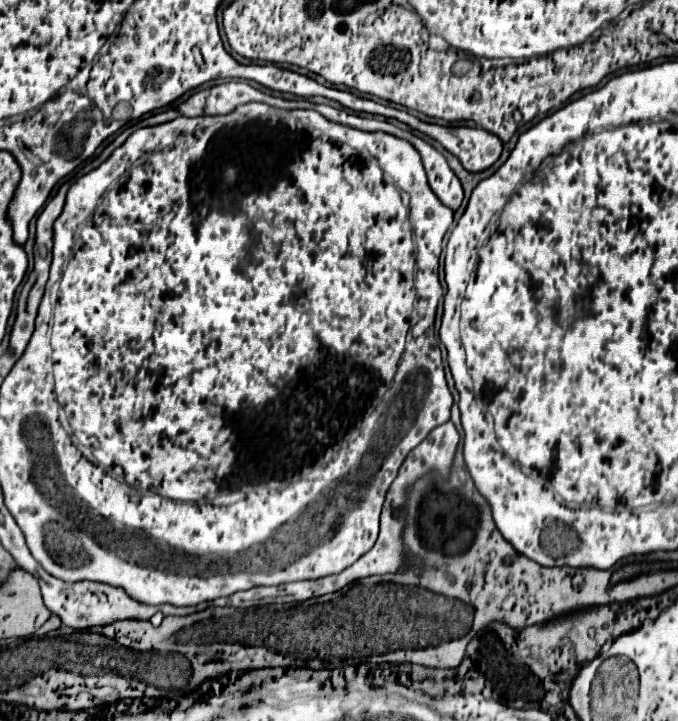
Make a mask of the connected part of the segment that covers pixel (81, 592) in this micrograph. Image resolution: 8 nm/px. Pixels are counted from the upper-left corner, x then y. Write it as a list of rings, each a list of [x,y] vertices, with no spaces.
[[[7,512],[7,532],[3,532],[3,548],[15,558],[17,566],[31,572],[39,584],[41,584],[41,592],[43,592],[43,600],[45,600],[45,606],[57,614],[61,618],[61,622],[65,626],[71,626],[71,628],[89,628],[89,626],[99,626],[99,624],[109,624],[113,620],[125,620],[125,618],[139,618],[139,620],[149,620],[155,612],[163,612],[165,616],[185,616],[185,614],[191,614],[191,612],[197,612],[197,610],[203,610],[207,606],[241,606],[241,600],[253,600],[255,598],[255,592],[237,592],[229,598],[217,598],[213,602],[201,602],[197,606],[189,606],[189,608],[177,608],[173,604],[161,604],[161,606],[151,606],[151,604],[141,604],[137,600],[133,600],[123,588],[113,588],[109,584],[101,584],[101,582],[91,582],[91,580],[83,580],[83,582],[63,582],[55,576],[51,576],[49,572],[45,572],[41,568],[41,564],[37,564],[37,560],[33,560],[27,544],[25,544],[25,537],[21,531],[21,534],[13,534],[13,526],[19,530],[17,522],[15,522],[13,516],[9,516]]]

